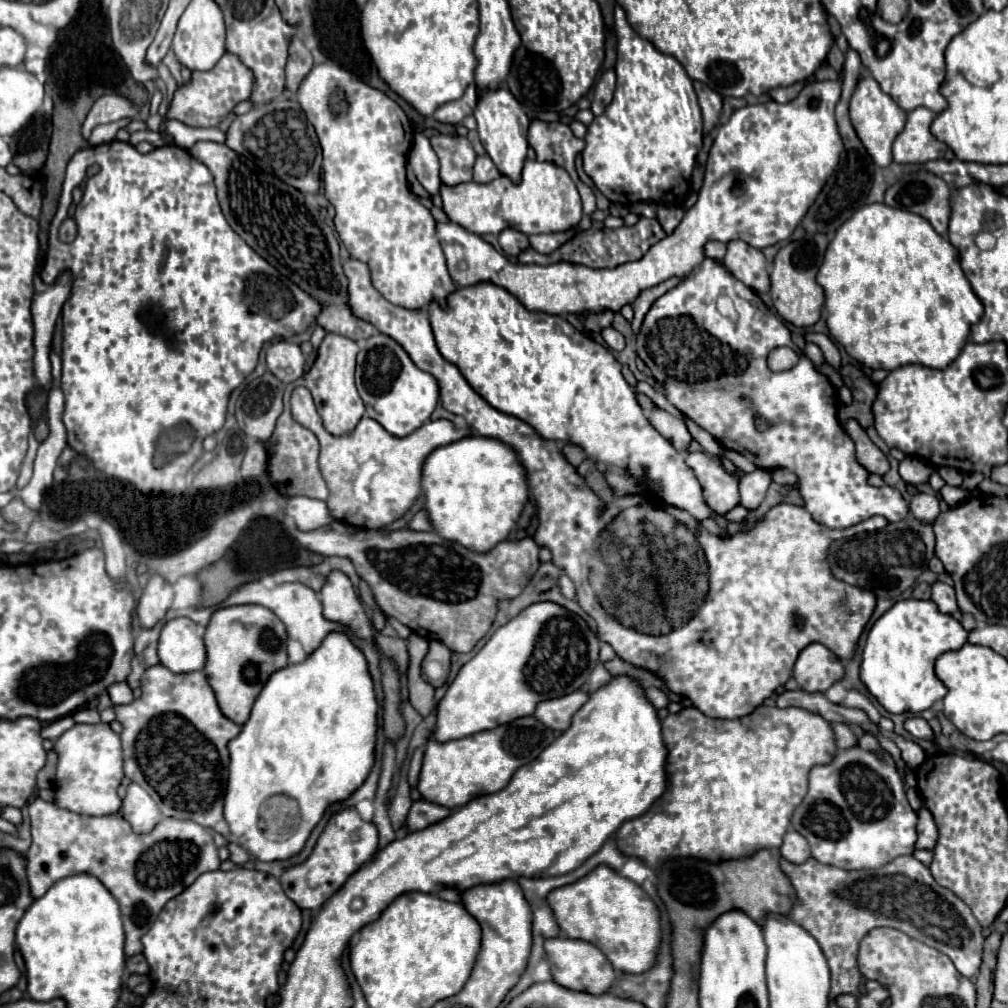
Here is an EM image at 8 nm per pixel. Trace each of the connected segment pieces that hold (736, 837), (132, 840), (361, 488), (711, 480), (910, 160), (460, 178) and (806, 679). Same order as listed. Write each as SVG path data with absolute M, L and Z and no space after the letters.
M759 706L755 712L751 712L749 716L743 718L735 718L735 720L719 720L719 718L709 718L705 714L701 714L697 708L683 708L677 714L669 714L663 722L661 722L661 734L663 734L663 742L667 748L667 792L665 796L643 816L633 818L629 822L625 822L617 832L615 832L615 844L617 850L629 858L639 858L645 864L649 864L651 868L657 868L663 860L669 858L699 858L699 860L707 860L707 862L721 862L723 858L747 858L747 854L755 854L755 850L763 850L763 848L779 848L783 834L789 828L793 810L799 806L799 802L803 800L803 796L807 794L807 774L813 766L817 764L829 764L835 756L835 736L831 730L831 724L825 722L819 714L813 714L809 710L803 708L769 708L769 706Z
M41 798L29 804L31 848L27 852L27 878L31 898L41 898L59 878L91 874L103 882L121 908L125 954L141 954L141 938L149 932L167 900L191 886L197 876L217 870L221 860L207 828L193 820L165 818L151 834L131 832L131 824L117 816L81 816Z
M297 386L291 394L291 414L293 414L295 422L309 428L319 438L319 472L323 474L327 488L329 488L327 506L331 510L331 516L335 520L349 524L349 526L355 526L355 528L383 528L383 526L391 524L393 520L401 518L413 506L413 502L417 500L417 496L421 492L421 472L423 472L425 458L435 448L451 444L451 442L461 440L461 438L471 434L469 430L455 430L455 426L449 420L429 420L421 428L417 428L413 434L409 434L405 438L397 438L397 436L391 436L373 418L363 416L351 434L331 436L325 432L325 428L321 424L321 418L315 410L311 392L303 386Z
M689 452L685 462L695 472L703 488L705 502L717 514L725 514L739 504L737 480L721 466L719 458L709 456L707 452Z
M915 108L907 114L903 132L893 142L893 160L899 164L925 164L929 160L942 158L947 146L937 142L931 134L931 122L935 112L927 108Z
M437 134L431 138L431 146L441 162L441 182L449 186L471 182L477 154L465 136Z
M809 644L795 662L793 678L805 692L827 692L843 678L843 664L823 644Z

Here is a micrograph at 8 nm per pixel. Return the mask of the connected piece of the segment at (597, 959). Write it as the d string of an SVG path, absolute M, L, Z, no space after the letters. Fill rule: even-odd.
M565 936L549 938L549 940L545 940L545 952L547 952L547 960L551 964L553 980L569 990L589 992L589 994L605 994L617 978L615 968L611 966L607 956L589 942L573 940L573 938L565 938ZM607 962L609 962L609 970L607 970Z

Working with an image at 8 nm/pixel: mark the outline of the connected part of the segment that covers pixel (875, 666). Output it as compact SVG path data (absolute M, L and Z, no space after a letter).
M899 600L891 610L887 610L871 628L865 650L863 650L863 662L861 662L861 680L867 686L867 690L877 698L877 702L889 712L889 714L921 714L923 710L931 708L935 702L939 702L945 696L945 686L933 672L935 660L949 652L959 650L967 642L965 628L947 614L941 614L937 606L931 600Z

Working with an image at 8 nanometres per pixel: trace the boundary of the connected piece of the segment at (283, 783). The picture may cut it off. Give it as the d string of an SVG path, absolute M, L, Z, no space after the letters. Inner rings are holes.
M339 632L329 634L323 644L307 656L301 664L289 664L283 670L277 670L267 680L259 698L253 704L249 720L243 724L237 738L229 742L229 780L227 794L224 795L224 818L243 844L247 852L251 852L257 860L273 862L287 860L297 854L311 830L321 820L323 812L331 802L345 800L355 792L367 778L373 762L375 762L375 734L377 734L377 700L373 692L373 680L367 670L365 656L361 650ZM285 794L299 804L299 826L285 840L263 840L263 830L259 828L259 806L275 796Z

